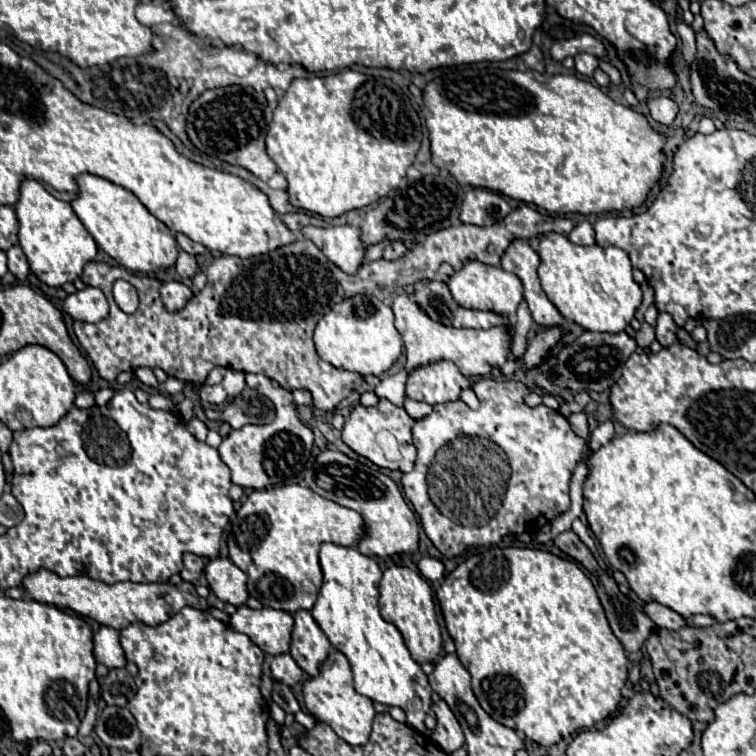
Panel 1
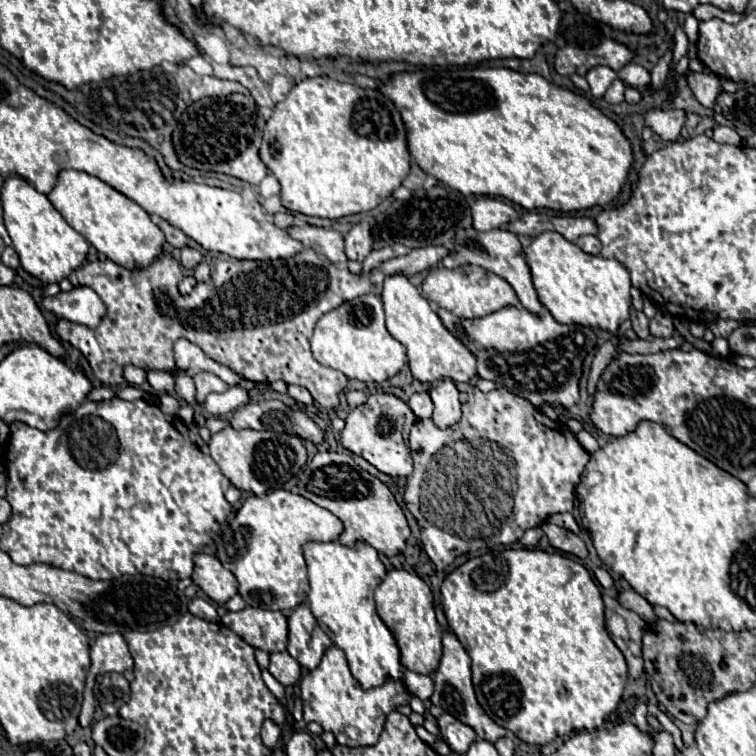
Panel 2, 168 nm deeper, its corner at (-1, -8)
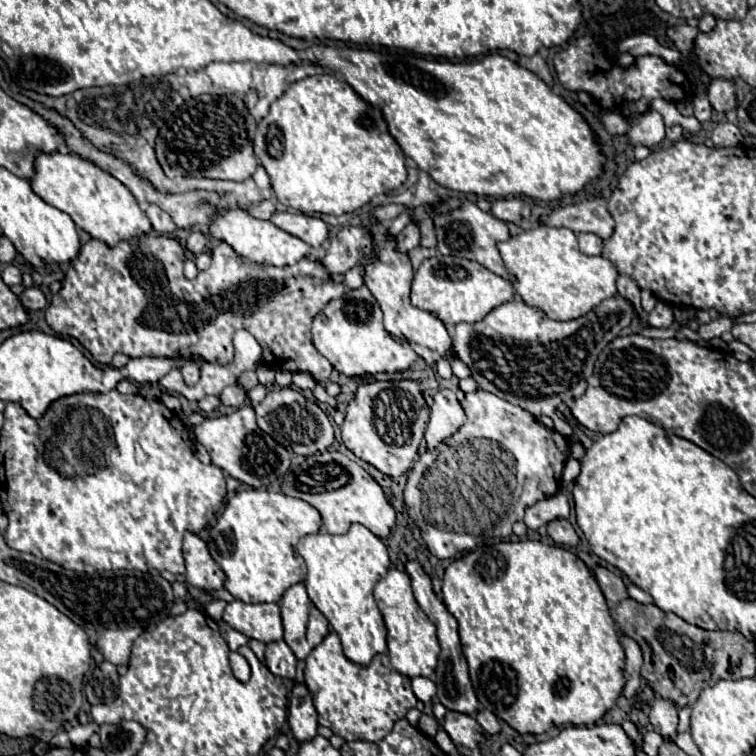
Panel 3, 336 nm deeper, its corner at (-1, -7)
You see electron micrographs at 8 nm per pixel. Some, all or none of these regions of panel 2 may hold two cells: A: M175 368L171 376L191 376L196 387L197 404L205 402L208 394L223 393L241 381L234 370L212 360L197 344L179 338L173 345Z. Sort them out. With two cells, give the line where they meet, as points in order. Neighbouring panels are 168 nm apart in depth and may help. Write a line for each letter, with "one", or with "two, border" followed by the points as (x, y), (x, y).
A: two, border (191, 376), (200, 371), (208, 371), (217, 375), (231, 386)

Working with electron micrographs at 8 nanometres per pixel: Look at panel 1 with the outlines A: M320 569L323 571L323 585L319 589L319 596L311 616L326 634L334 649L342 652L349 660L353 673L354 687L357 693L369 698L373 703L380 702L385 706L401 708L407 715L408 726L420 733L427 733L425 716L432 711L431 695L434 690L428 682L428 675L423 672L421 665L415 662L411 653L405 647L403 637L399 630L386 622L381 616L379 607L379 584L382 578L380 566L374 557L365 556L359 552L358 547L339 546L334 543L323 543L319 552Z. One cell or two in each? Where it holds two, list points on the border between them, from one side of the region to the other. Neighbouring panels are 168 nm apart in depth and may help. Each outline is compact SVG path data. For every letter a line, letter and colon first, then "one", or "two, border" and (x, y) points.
A: one

